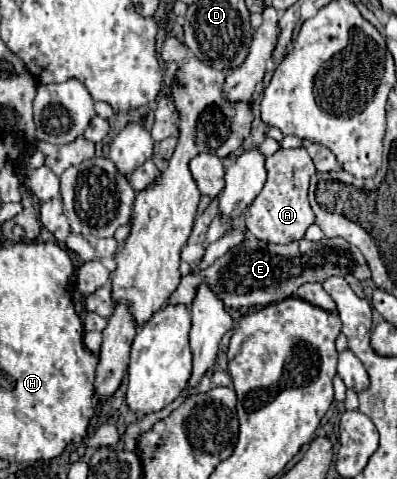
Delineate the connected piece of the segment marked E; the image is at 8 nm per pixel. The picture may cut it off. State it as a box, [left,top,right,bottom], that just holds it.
[170,236,370,308]

